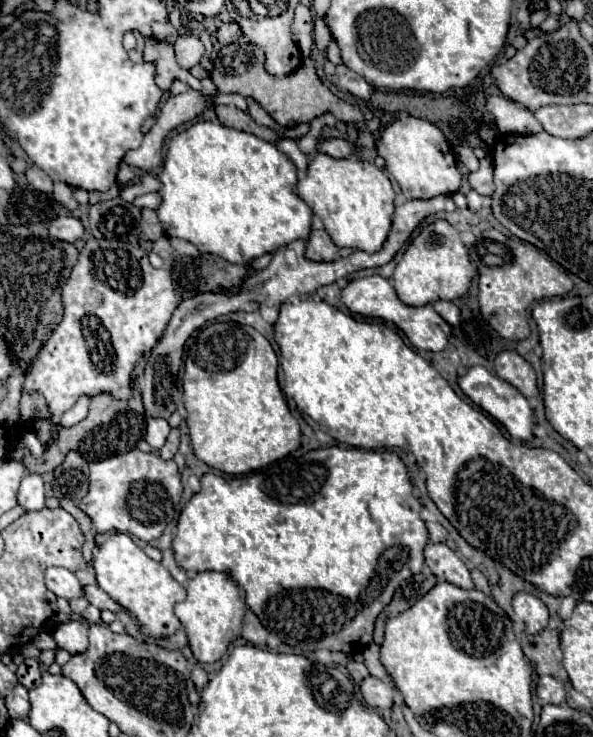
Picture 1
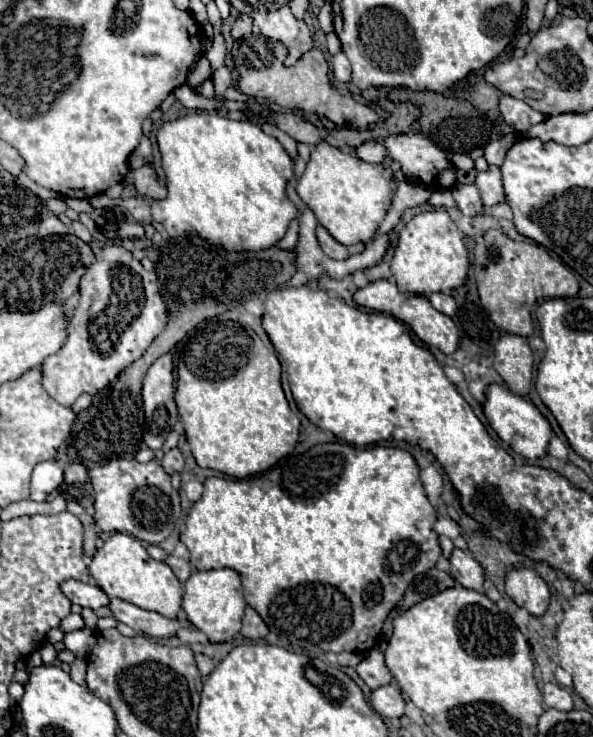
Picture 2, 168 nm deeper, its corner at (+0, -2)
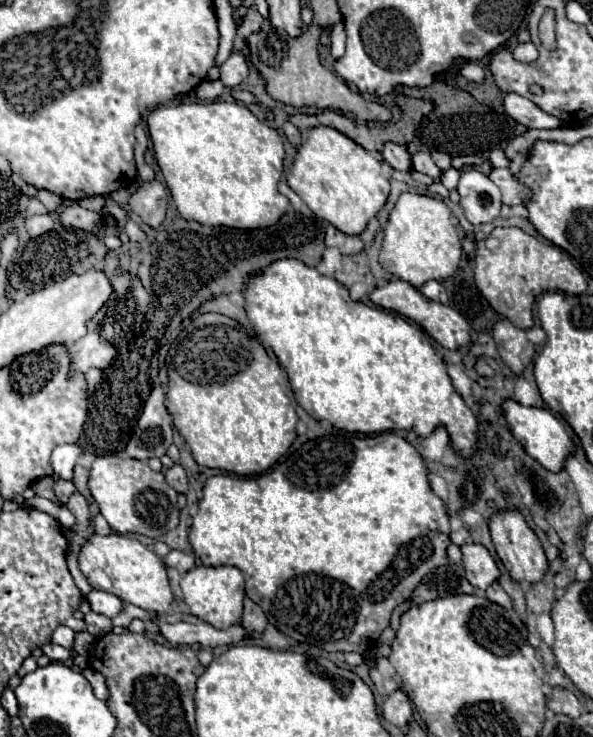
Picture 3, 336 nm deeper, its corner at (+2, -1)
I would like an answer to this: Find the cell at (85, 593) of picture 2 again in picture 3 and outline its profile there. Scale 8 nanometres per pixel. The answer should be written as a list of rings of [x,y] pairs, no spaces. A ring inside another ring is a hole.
[[[92,590],[86,600],[90,602],[92,610],[98,612],[98,614],[104,614],[108,618],[114,618],[116,614],[120,614],[122,610],[122,600],[116,598],[114,594],[108,594],[104,590]]]

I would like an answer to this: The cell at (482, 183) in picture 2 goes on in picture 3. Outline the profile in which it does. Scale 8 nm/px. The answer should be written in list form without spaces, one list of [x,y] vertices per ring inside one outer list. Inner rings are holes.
[[[494,168],[490,180],[500,188],[502,202],[508,206],[520,204],[520,196],[522,196],[522,204],[526,204],[528,198],[532,198],[532,190],[528,190],[528,186],[518,182],[518,178],[508,168]]]

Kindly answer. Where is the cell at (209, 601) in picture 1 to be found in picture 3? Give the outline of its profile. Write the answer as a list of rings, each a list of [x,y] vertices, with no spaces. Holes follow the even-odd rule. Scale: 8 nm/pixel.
[[[194,566],[182,576],[180,588],[182,588],[182,596],[190,612],[216,628],[232,626],[236,620],[242,618],[240,590],[242,590],[242,600],[244,600],[246,596],[244,574],[234,566],[216,566],[216,568],[214,566]]]

